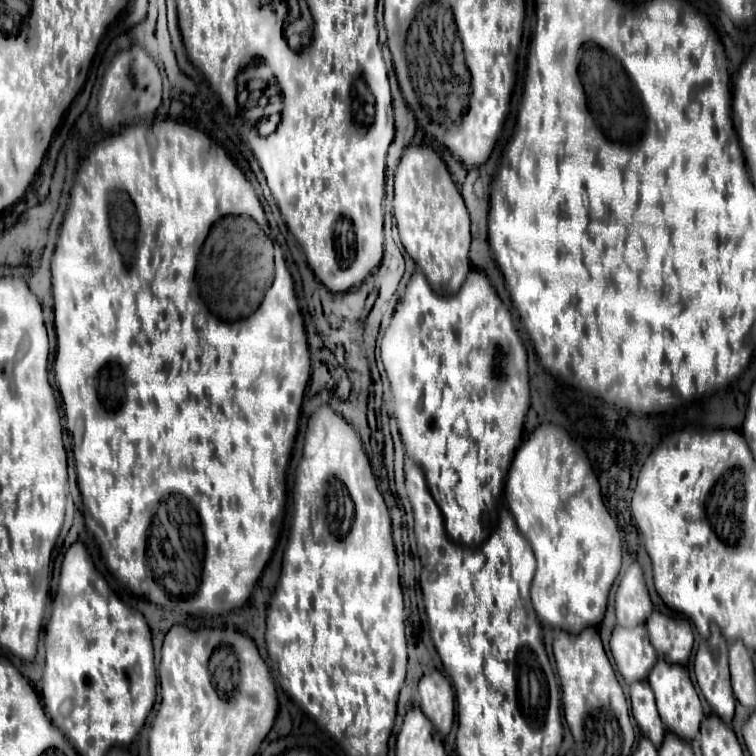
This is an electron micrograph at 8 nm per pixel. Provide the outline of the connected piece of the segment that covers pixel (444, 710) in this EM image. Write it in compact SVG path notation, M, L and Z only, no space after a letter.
M431 671L421 677L417 691L423 713L431 719L435 729L445 737L451 731L455 719L455 701L449 681L439 671Z

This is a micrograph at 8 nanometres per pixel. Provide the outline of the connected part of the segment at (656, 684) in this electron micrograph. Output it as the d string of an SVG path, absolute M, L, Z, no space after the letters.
M657 661L653 665L653 673L649 673L649 685L657 699L657 711L669 731L673 731L677 737L691 741L699 733L699 725L703 719L703 705L697 695L697 689L683 665L665 665L665 661Z

